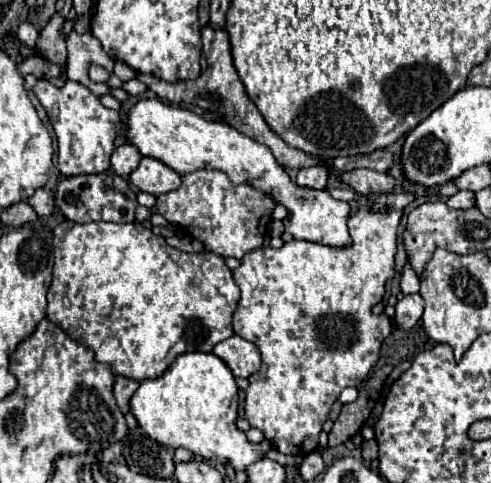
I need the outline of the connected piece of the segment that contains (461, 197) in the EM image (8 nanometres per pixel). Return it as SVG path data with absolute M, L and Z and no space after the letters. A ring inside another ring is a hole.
M458 191L448 199L448 205L452 209L468 209L474 205L474 193L472 191Z

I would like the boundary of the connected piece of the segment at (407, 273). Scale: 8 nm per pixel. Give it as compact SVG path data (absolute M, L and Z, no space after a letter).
M406 265L406 267L404 267L404 271L402 271L400 289L402 289L402 293L404 293L404 295L418 293L418 289L420 289L420 279L416 277L416 273L412 271L412 267L410 267L410 265Z

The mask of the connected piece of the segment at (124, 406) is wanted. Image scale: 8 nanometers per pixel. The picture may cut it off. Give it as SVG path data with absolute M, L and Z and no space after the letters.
M116 377L114 381L114 397L118 401L118 407L122 413L130 411L130 397L134 395L134 391L138 389L138 383L126 377Z

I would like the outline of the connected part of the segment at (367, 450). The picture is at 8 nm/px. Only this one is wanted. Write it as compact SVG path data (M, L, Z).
M376 440L364 441L361 445L361 453L364 463L369 466L378 457L378 444Z

